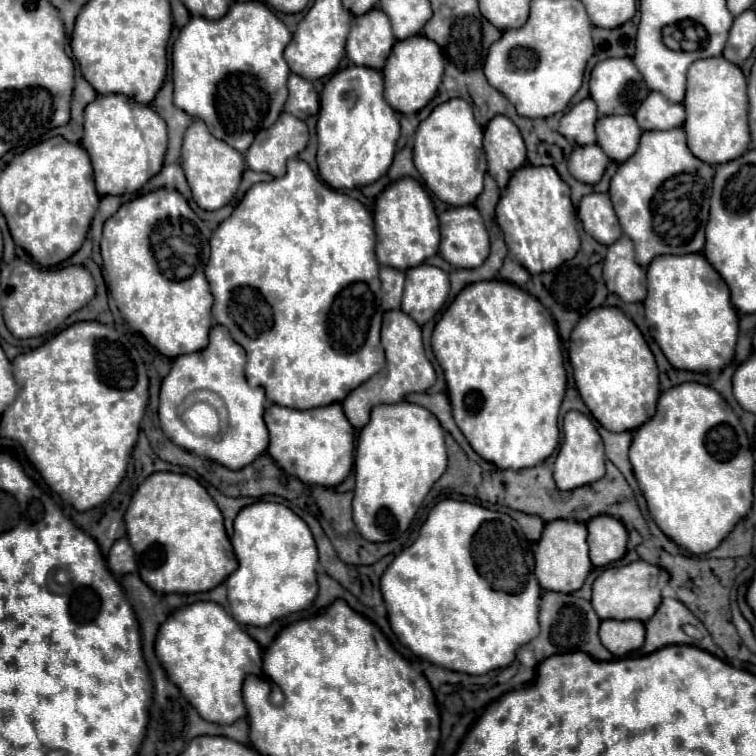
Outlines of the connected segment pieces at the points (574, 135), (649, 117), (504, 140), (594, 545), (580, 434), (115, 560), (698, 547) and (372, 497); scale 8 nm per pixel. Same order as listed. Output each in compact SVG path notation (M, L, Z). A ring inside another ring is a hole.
M591 98L575 104L559 122L559 134L565 136L573 146L595 144L595 122L597 122L597 106Z
M651 92L635 112L635 118L643 130L671 130L683 124L685 110L681 104L669 102L663 94Z
M495 116L485 126L483 140L489 174L503 190L515 170L525 164L525 144L519 128L507 116Z
M595 516L587 522L589 554L593 566L607 566L623 558L627 550L627 530L613 516Z
M569 412L563 420L563 444L553 464L553 476L559 490L575 490L593 484L605 476L605 448L593 422L581 412Z
M121 538L121 540L117 540L113 544L113 548L111 548L109 556L107 556L107 566L117 576L123 576L123 574L129 574L129 572L137 570L135 552L133 552L127 538Z
M685 382L661 394L655 418L635 430L631 465L655 524L691 554L715 550L751 510L753 456L747 434L725 398L709 386Z
M397 402L397 404L381 404L371 412L369 424L363 428L359 436L359 444L355 450L355 496L353 496L353 520L359 534L369 542L389 542L403 534L413 516L417 514L423 498L429 494L431 486L441 478L447 468L447 452L443 428L435 414L427 408Z

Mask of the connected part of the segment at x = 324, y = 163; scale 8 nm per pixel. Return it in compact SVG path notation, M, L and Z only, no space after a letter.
M355 64L337 72L321 92L317 138L319 174L331 188L363 188L379 180L393 162L399 138L397 114L383 98L383 74Z

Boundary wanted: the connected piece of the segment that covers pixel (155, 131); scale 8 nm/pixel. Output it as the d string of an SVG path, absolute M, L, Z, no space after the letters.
M121 94L97 96L97 100L85 108L85 130L81 146L91 156L95 186L101 196L135 194L163 168L167 128L163 118L159 118L151 106L139 106L133 98Z

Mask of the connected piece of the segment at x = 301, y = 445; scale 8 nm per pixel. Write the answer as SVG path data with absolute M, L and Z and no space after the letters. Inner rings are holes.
M271 404L265 410L269 430L269 454L289 474L313 486L341 484L353 466L353 426L347 422L341 404L321 406L315 410L295 410Z

